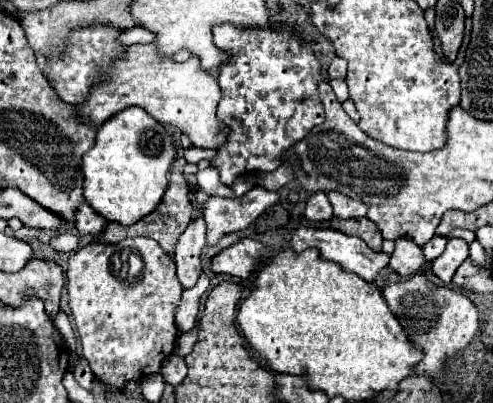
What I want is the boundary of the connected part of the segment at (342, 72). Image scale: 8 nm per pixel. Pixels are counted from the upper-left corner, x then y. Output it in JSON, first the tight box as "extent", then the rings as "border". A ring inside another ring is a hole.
{"extent":[328,56,346,78],"border":[[[334,56],[334,60],[328,66],[330,78],[344,78],[346,76],[346,60],[340,56]]]}

